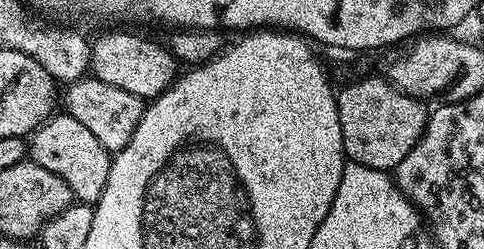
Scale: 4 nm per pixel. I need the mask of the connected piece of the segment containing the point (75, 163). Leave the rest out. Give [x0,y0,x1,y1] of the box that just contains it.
[27,112,113,204]

